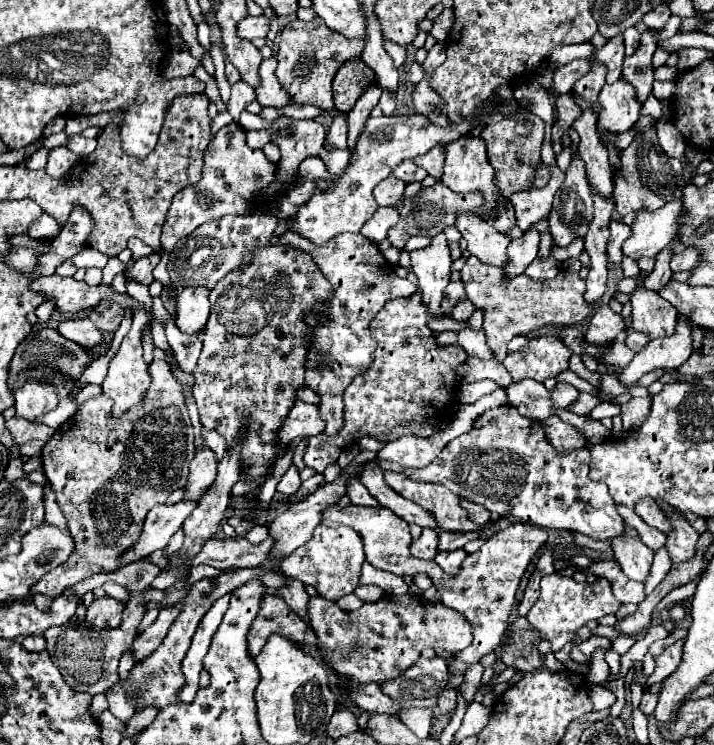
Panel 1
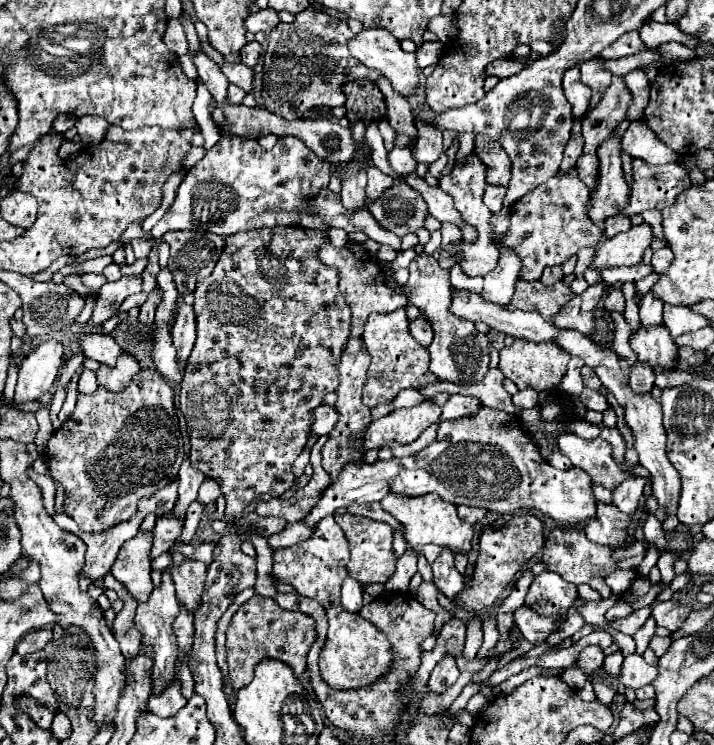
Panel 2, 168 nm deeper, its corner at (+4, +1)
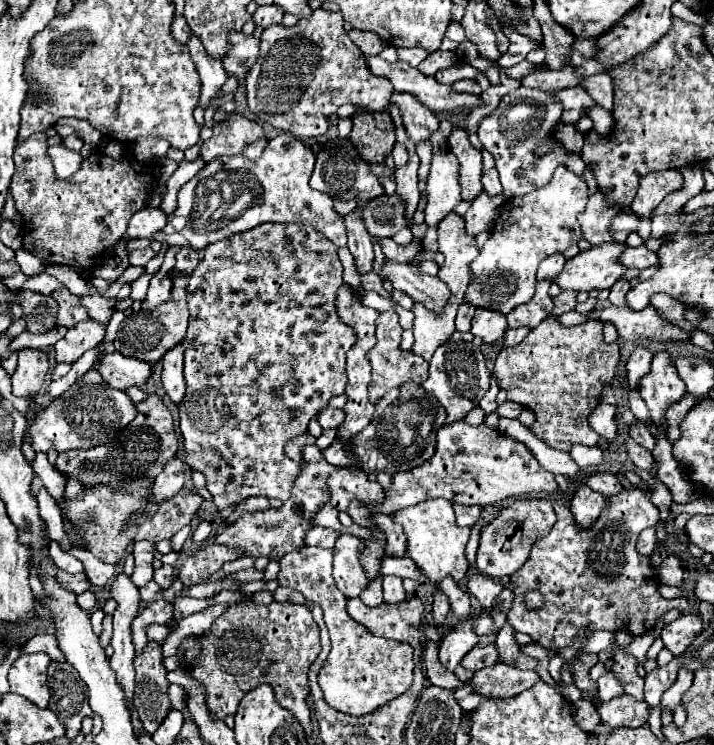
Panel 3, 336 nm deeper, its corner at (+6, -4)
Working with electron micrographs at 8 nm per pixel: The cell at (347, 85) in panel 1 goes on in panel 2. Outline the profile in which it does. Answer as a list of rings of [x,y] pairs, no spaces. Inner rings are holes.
[[[356,80],[344,84],[342,92],[346,94],[346,118],[352,122],[356,120],[380,120],[386,114],[386,106],[382,100],[380,90],[370,80]]]

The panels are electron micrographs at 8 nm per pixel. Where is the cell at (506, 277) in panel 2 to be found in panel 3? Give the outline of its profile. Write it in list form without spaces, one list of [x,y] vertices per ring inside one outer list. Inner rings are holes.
[[[476,309],[470,333],[474,337],[480,337],[486,345],[492,345],[504,335],[506,327],[508,327],[506,317],[502,313],[496,313],[490,309]]]

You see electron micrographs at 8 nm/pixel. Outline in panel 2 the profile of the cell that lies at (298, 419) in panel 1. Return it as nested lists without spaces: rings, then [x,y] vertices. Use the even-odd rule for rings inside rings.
[[[320,406],[316,408],[316,412],[312,412],[312,436],[324,436],[324,434],[330,434],[334,424],[338,422],[338,414],[336,414],[336,408],[334,406]]]

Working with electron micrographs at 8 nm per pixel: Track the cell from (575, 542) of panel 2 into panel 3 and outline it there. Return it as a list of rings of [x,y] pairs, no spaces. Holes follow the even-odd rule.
[[[642,487],[624,489],[614,497],[606,497],[606,509],[602,511],[602,517],[590,525],[590,529],[578,527],[572,511],[560,501],[556,501],[554,509],[558,519],[550,533],[534,541],[528,561],[510,577],[506,585],[514,591],[508,623],[516,631],[530,635],[532,641],[542,645],[546,651],[554,651],[564,657],[566,665],[570,665],[574,685],[580,691],[590,693],[598,707],[596,681],[588,675],[588,671],[598,663],[598,655],[580,653],[584,641],[576,639],[586,639],[596,631],[626,631],[632,637],[644,635],[654,629],[656,621],[666,611],[680,609],[684,613],[688,599],[684,595],[664,599],[658,591],[660,577],[658,573],[654,575],[650,557],[636,551],[638,535],[660,521],[660,511],[650,503],[650,497]],[[614,527],[624,527],[624,533]],[[530,589],[538,589],[546,597],[546,605],[538,611],[528,611],[522,595],[518,593]],[[580,629],[586,629],[586,633],[580,635]]]

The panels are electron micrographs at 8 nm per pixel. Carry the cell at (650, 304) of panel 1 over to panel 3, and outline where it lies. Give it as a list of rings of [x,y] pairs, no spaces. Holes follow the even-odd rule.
[[[658,353],[652,359],[652,371],[642,379],[640,395],[646,401],[650,415],[656,423],[656,427],[662,433],[668,433],[666,429],[666,417],[664,413],[668,407],[684,397],[684,381],[678,377],[678,371],[670,359],[668,353]]]

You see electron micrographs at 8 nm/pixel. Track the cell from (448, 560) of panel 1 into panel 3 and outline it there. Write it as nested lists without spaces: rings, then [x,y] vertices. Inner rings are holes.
[[[434,587],[434,605],[432,605],[434,627],[442,627],[442,625],[446,623],[448,611],[450,611],[450,601],[448,601],[448,597],[440,591],[440,587]]]

